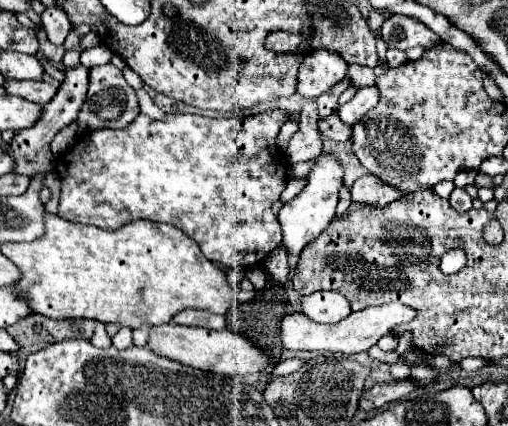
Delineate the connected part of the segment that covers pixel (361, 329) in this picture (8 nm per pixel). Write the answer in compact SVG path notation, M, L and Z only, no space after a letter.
M385 303L379 307L367 307L363 311L351 313L347 319L339 321L337 325L321 325L315 321L309 321L303 313L287 315L281 323L281 341L285 349L293 351L341 351L345 355L363 353L369 347L373 347L383 335L389 335L395 327L409 323L415 319L415 309L401 305L401 303Z

